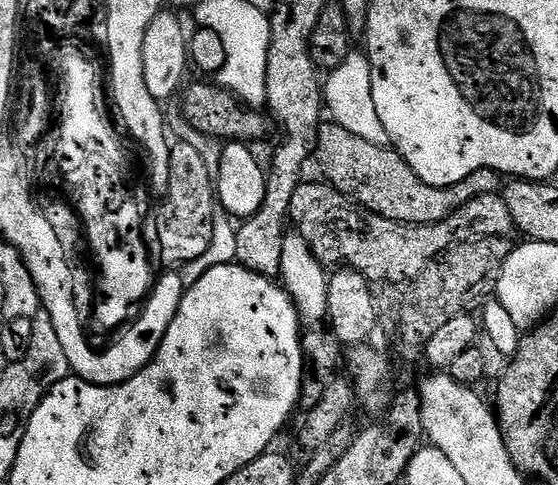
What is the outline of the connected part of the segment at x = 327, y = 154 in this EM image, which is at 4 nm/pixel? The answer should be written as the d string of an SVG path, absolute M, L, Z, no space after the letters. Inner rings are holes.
M333 121L319 130L316 163L317 159L331 187L344 192L359 207L365 207L385 219L395 219L398 223L439 223L456 213L456 209L468 205L470 199L495 194L504 183L499 172L480 169L451 187L433 187L412 173L412 165L408 165L408 161L404 161L393 146L372 145L372 141L356 137L356 133Z

